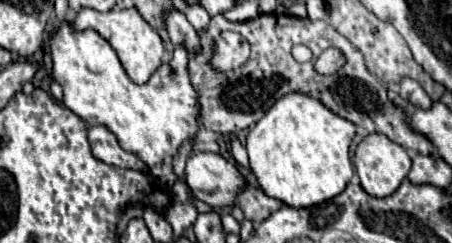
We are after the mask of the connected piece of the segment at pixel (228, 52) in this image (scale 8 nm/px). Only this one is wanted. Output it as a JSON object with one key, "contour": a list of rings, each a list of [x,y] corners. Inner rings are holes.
{"contour":[[[226,31],[224,37],[216,39],[216,55],[212,59],[212,65],[218,71],[232,71],[244,65],[248,55],[250,55],[248,41],[238,33]]]}

